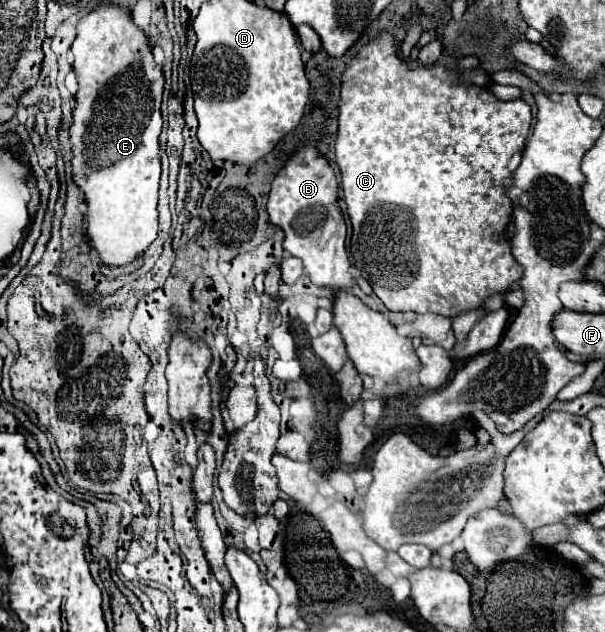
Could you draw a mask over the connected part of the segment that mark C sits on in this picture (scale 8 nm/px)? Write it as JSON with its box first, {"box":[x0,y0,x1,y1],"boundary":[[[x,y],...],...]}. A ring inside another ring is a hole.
{"box":[335,32,531,316],"boundary":[[[381,32],[379,36],[371,38],[367,44],[363,44],[347,62],[347,68],[343,72],[343,84],[341,84],[341,106],[339,106],[339,130],[335,138],[335,160],[341,170],[341,186],[347,202],[347,212],[353,224],[353,236],[351,236],[351,256],[355,260],[355,268],[361,270],[361,276],[371,284],[379,300],[385,304],[391,312],[415,312],[415,314],[441,314],[441,316],[459,316],[467,310],[475,310],[483,304],[485,298],[491,294],[503,294],[507,292],[521,276],[523,268],[513,258],[509,242],[501,242],[505,238],[505,228],[511,222],[513,204],[507,196],[513,172],[517,170],[521,162],[521,152],[525,146],[525,140],[529,136],[531,128],[531,108],[523,100],[511,100],[503,102],[495,98],[495,94],[489,88],[467,84],[459,80],[459,74],[455,70],[449,70],[441,64],[425,66],[425,68],[409,68],[399,58],[395,38],[389,32]]]}

